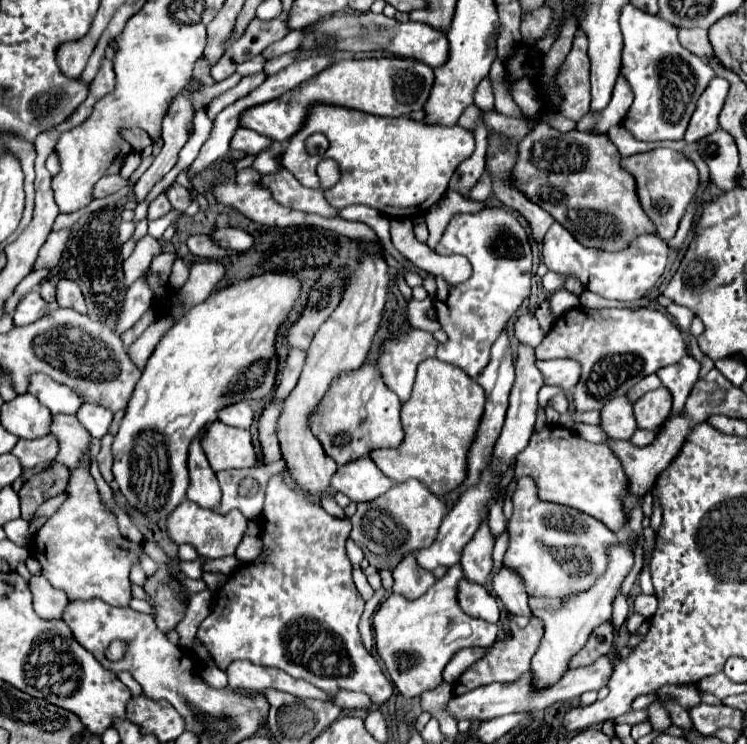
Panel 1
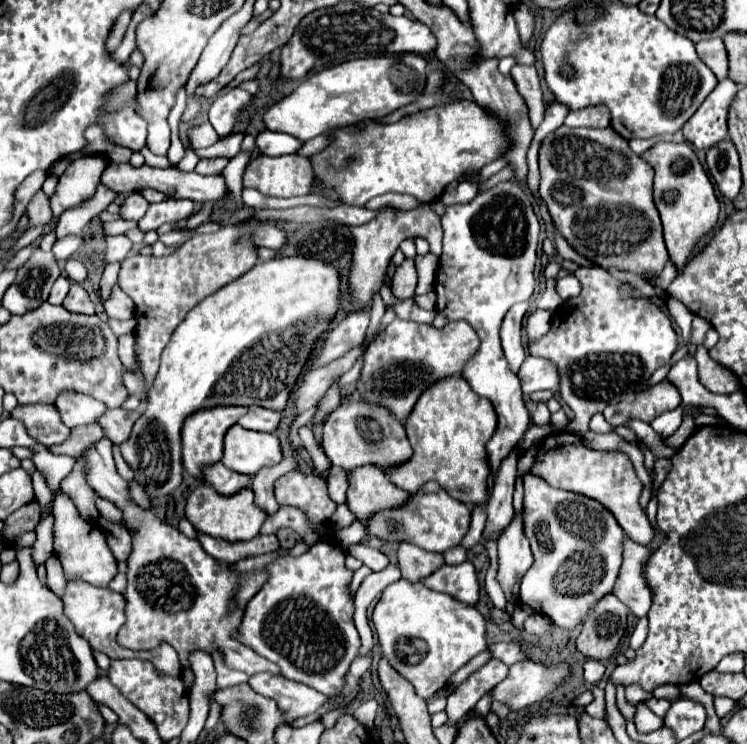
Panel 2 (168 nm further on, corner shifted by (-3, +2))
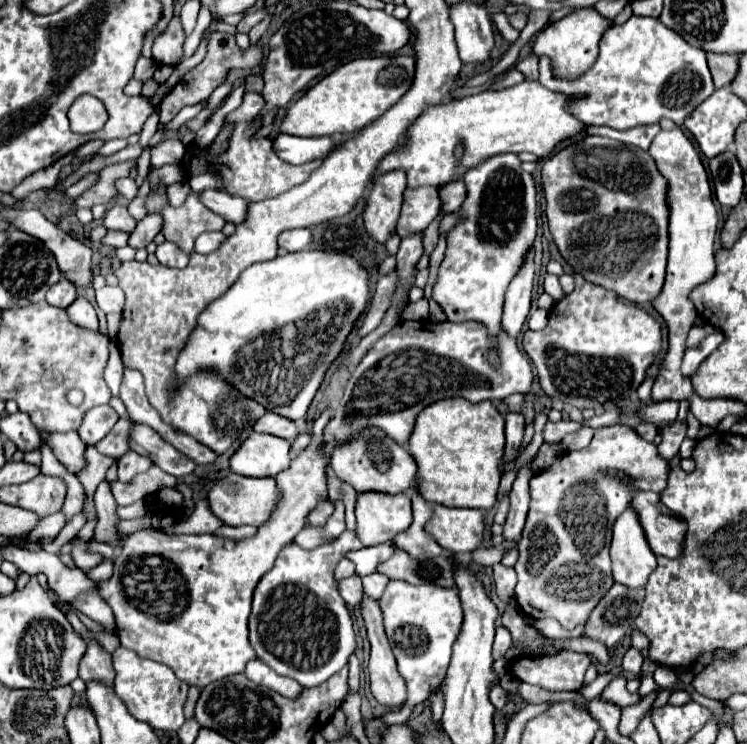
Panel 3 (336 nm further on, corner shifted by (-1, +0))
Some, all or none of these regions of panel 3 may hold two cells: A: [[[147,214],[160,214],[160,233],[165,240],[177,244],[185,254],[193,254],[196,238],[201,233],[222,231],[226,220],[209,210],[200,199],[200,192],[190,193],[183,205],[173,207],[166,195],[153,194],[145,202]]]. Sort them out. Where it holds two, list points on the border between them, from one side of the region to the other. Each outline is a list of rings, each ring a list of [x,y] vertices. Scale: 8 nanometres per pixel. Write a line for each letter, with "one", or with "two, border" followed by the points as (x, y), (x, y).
A: one

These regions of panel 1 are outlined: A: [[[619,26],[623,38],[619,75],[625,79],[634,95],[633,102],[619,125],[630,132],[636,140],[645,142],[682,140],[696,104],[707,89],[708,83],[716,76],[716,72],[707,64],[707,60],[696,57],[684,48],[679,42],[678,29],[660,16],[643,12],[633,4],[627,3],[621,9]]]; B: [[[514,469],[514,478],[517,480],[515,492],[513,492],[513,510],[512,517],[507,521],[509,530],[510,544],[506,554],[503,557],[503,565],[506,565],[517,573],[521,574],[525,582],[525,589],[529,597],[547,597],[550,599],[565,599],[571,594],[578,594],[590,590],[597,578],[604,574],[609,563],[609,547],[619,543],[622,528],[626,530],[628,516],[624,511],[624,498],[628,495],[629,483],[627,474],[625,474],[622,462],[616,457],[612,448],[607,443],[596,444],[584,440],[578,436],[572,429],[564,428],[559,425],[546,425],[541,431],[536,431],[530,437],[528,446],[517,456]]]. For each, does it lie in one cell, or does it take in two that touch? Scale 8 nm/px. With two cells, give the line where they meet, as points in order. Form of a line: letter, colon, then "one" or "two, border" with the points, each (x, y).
A: one
B: two, border (516, 479), (528, 475), (536, 484), (537, 495), (542, 500), (579, 509), (619, 534)

